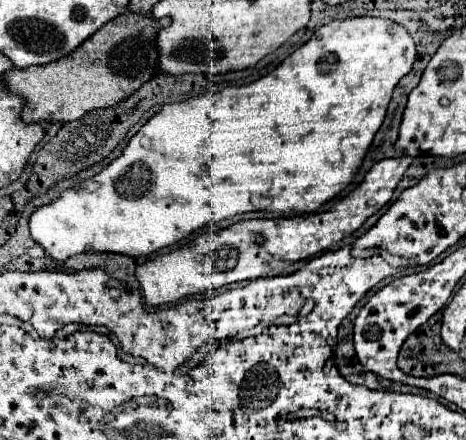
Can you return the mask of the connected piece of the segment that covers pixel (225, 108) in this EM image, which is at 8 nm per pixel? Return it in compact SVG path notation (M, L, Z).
M370 16L334 20L326 26L322 26L312 40L308 40L304 46L300 46L278 68L274 68L270 74L266 74L264 78L260 78L252 84L228 86L216 94L204 94L204 96L190 98L190 100L184 100L178 104L166 104L156 116L152 116L134 134L134 138L128 142L124 154L120 158L116 158L96 178L84 182L84 188L70 188L50 206L38 208L30 216L30 234L46 250L46 254L58 262L64 262L70 256L76 256L80 252L116 252L116 254L124 254L124 256L148 256L152 252L158 252L166 246L180 242L190 232L194 232L210 222L234 218L244 212L254 212L254 210L266 210L266 212L278 212L278 214L316 212L322 204L332 200L336 194L340 194L352 182L358 166L364 160L366 150L370 148L370 144L374 140L374 134L382 126L382 120L386 116L386 108L388 108L388 102L390 102L390 96L392 96L396 84L412 70L414 60L416 60L416 46L412 42L412 36L406 32L406 28L398 26L396 22L384 20L384 18L370 18Z

